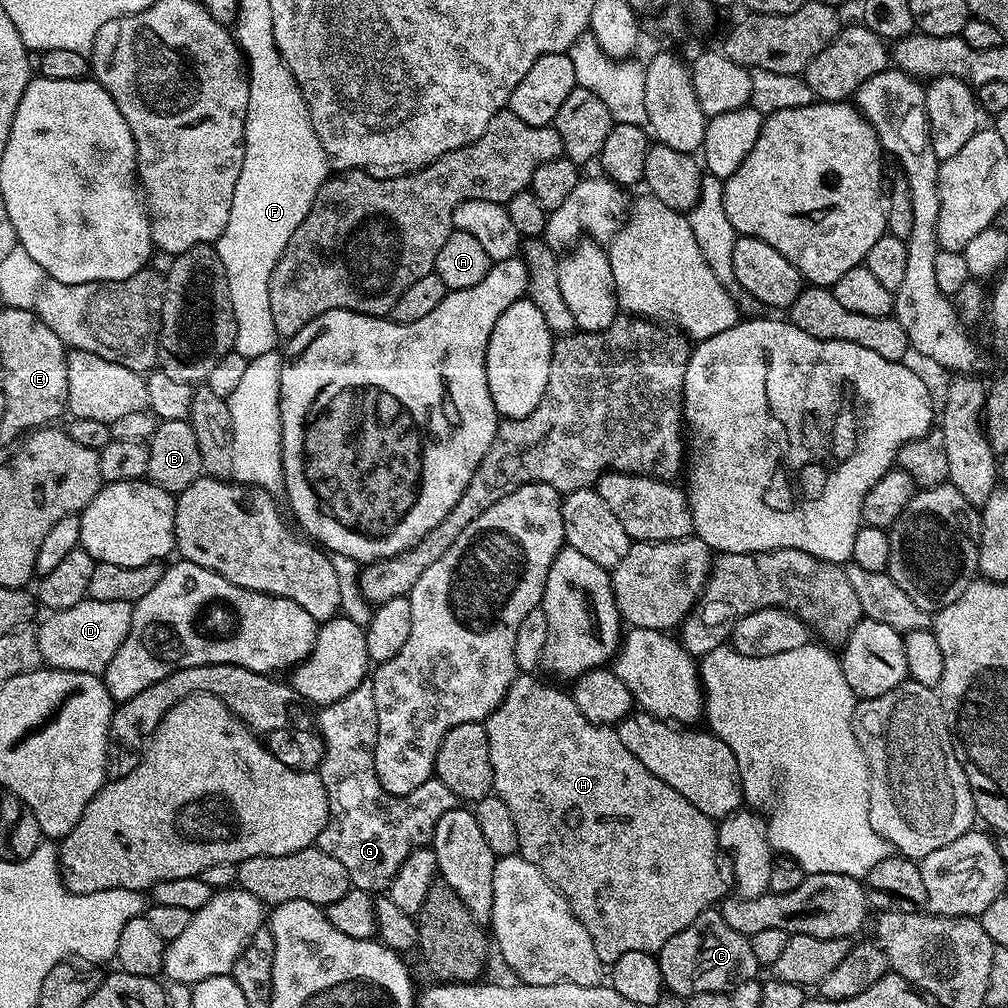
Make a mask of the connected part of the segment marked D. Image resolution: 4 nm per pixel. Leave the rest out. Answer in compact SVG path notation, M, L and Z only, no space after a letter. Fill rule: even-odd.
M90 599L64 611L51 613L36 632L40 657L52 668L101 675L125 641L131 617L132 604L128 602L98 602Z

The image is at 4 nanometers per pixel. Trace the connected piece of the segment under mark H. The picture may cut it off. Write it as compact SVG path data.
M532 674L517 675L516 680L510 686L510 690L502 698L502 702L493 712L488 715L488 719L483 721L486 730L486 738L490 742L490 766L492 767L492 786L494 795L502 798L502 802L506 802L506 807L510 810L510 815L514 817L514 827L518 829L518 846L520 847L519 855L523 856L526 862L530 862L534 866L538 866L538 870L542 870L542 874L549 880L558 891L564 895L566 902L570 906L570 910L574 914L574 918L578 918L578 922L582 922L582 926L586 926L586 930L590 934L590 938L594 942L594 950L598 950L598 958L600 963L605 966L615 964L618 958L622 958L622 954L630 954L630 950L638 950L639 952L659 953L662 946L666 946L666 942L670 942L670 938L674 938L674 934L678 934L682 930L686 930L686 926L690 926L702 913L709 911L713 906L719 905L725 899L724 892L724 876L720 873L720 856L722 860L722 849L716 839L714 831L714 821L712 817L702 814L702 810L698 810L698 806L694 806L686 798L682 798L682 794L678 794L678 790L674 790L674 786L666 786L666 782L662 782L662 778L654 778L654 774L650 774L650 770L646 770L646 766L642 766L642 762L638 762L638 758L634 758L634 754L630 754L630 750L626 750L626 746L622 746L622 738L618 738L615 727L607 724L595 724L586 718L586 714L582 714L582 710L578 710L578 706L572 701L571 695L567 691L559 692L552 684L543 684L537 677Z

